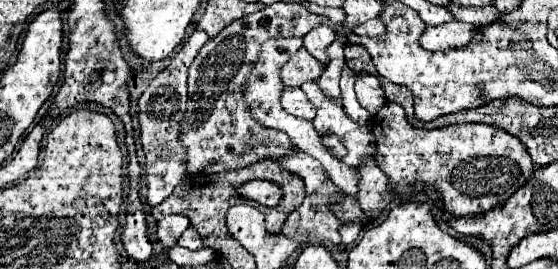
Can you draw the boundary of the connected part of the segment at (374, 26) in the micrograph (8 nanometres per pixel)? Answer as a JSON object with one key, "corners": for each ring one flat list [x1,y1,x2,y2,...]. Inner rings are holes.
{"corners":[[379,18,375,20,367,20,363,24,357,24,353,26,353,32,359,34,359,36,373,36,373,38,383,38,385,36,385,26]]}

